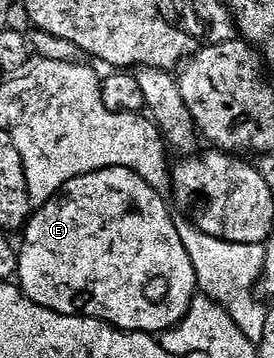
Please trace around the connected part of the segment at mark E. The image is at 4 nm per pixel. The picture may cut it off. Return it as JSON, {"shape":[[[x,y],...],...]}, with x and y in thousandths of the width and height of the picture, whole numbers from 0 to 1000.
{"shape":[[[372,466],[237,506],[237,517],[204,545],[179,550],[179,561],[113,589],[109,609],[80,637],[84,682],[66,682],[62,690],[62,799],[164,863],[193,863],[241,880],[318,880],[332,891],[372,891],[380,902],[438,913],[449,925],[577,930],[609,913],[635,913],[693,852],[697,827],[715,821],[719,793],[690,707],[675,707],[675,684],[661,684],[661,662],[646,662],[639,612],[631,598],[624,601],[628,581],[609,581],[591,556],[584,536],[558,531],[515,494],[500,494],[500,483],[453,466]]]}

